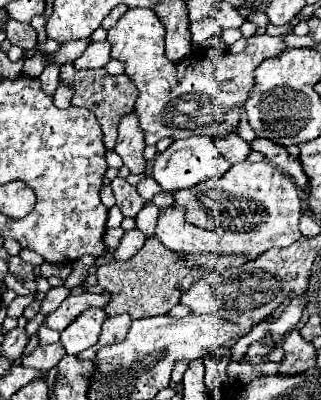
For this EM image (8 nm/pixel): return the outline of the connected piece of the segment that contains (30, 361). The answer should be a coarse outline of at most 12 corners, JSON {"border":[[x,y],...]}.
{"border":[[61,343],[37,347],[23,365],[45,373],[63,355]]}

